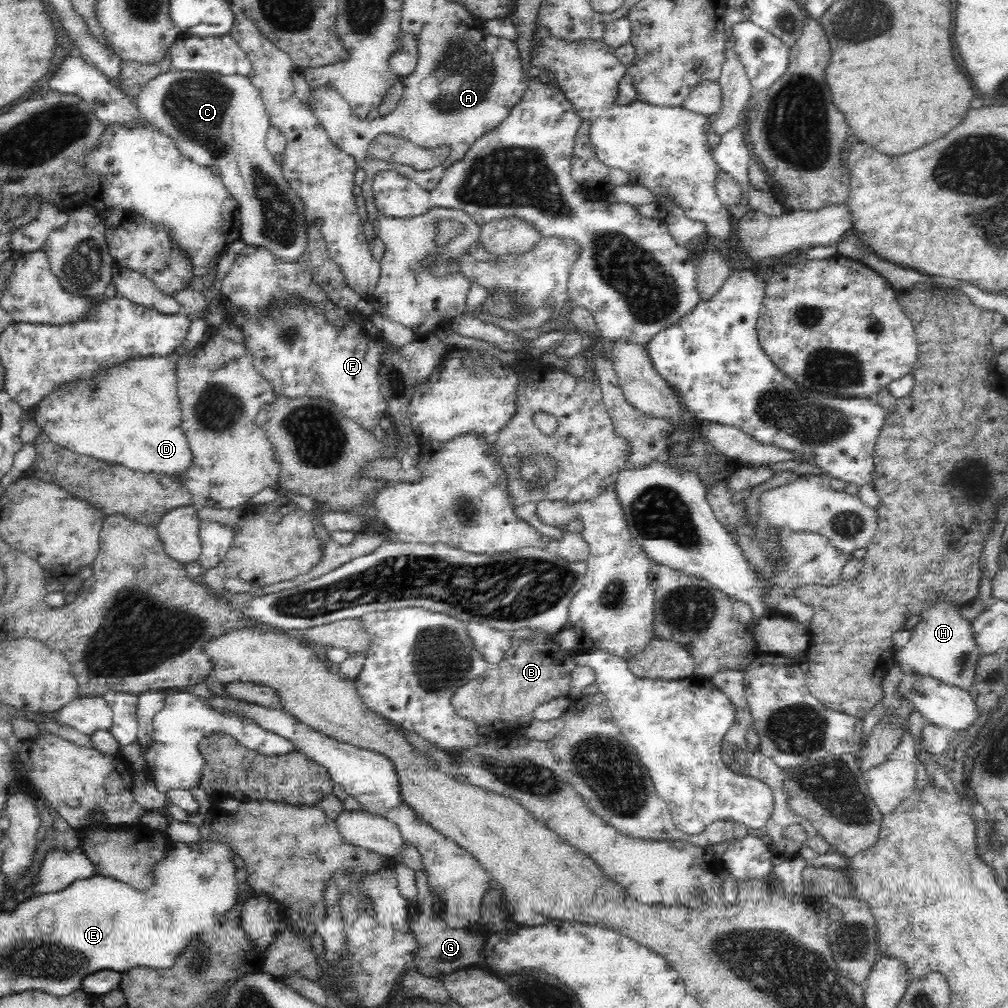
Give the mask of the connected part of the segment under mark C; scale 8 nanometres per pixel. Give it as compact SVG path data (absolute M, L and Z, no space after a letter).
M172 69L168 72L156 75L152 80L149 80L140 91L140 94L137 94L136 98L134 98L134 103L139 110L139 115L146 119L148 123L154 125L156 129L167 134L169 137L172 137L172 139L176 141L176 145L179 146L180 152L186 158L189 158L192 162L199 164L201 167L216 166L216 168L218 168L218 172L220 172L220 180L224 183L229 194L236 200L241 222L241 236L246 245L266 248L269 251L272 251L272 254L281 258L284 263L299 263L298 258L304 254L308 243L308 222L304 219L305 205L295 194L293 194L292 190L290 190L286 179L283 178L282 169L276 164L273 154L265 145L265 138L269 127L269 118L266 114L264 101L262 100L260 91L250 82L248 77L239 74L225 75L212 71L194 72L176 71Z

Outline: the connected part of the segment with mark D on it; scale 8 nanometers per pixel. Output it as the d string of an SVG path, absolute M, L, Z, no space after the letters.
M172 353L168 357L163 356L151 356L142 358L129 358L126 362L110 365L106 367L100 367L91 377L86 379L79 378L72 381L66 381L55 386L55 389L44 395L35 408L34 421L40 426L41 430L47 434L47 437L54 443L60 446L66 447L72 452L91 456L100 460L105 460L108 463L116 463L133 471L142 471L146 474L155 474L156 476L170 476L180 478L180 474L187 473L192 469L194 464L194 453L190 449L190 443L181 429L181 406L179 398L177 397L177 382L176 382L176 358L180 355L178 353Z

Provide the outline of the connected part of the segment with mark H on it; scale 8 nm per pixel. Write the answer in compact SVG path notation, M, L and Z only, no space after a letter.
M936 590L928 605L920 609L918 613L920 622L910 631L908 642L897 648L894 662L906 670L928 675L968 691L974 684L975 666L980 658L971 623L962 617L959 611L960 605L947 598L946 594L940 593L940 590Z

